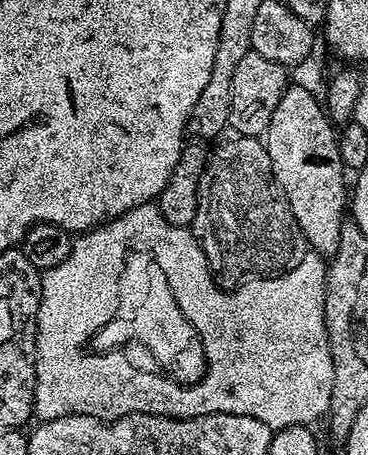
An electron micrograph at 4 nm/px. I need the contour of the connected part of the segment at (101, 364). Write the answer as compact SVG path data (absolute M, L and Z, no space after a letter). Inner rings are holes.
M155 203L139 205L106 222L105 227L95 229L95 237L89 237L85 232L76 236L71 242L71 254L60 265L42 274L41 303L35 324L34 416L39 417L40 422L73 415L115 421L130 413L148 413L158 417L200 417L210 413L228 413L249 415L265 423L272 431L290 425L312 423L330 410L333 395L333 359L325 327L328 268L324 254L308 251L305 259L301 259L293 271L283 273L280 277L251 279L232 288L235 289L232 293L226 293L215 286L217 281L199 238L190 228L170 225ZM139 229L155 229L155 245L149 252L161 267L181 311L191 320L203 340L207 371L193 385L173 381L159 371L143 377L143 373L131 373L131 369L123 369L123 361L119 361L119 357L106 357L103 351L79 349L79 345L86 346L90 342L94 337L92 329L102 325L108 316L107 309L91 309L89 284L95 281L95 261L103 261L103 257L95 257L95 253L99 253L99 245L109 238L118 243L142 242L144 237Z

